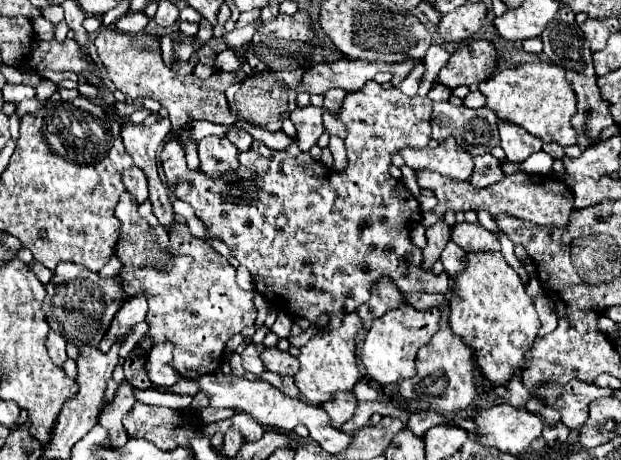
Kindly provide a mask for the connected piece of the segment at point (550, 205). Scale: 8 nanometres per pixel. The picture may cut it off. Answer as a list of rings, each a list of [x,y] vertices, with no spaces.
[[[414,170],[416,174],[416,180],[418,180],[418,186],[420,188],[430,188],[434,190],[436,198],[438,198],[438,206],[430,212],[424,212],[422,214],[422,226],[428,228],[432,226],[436,220],[442,218],[442,214],[446,210],[486,210],[488,214],[492,216],[498,216],[502,212],[508,212],[516,218],[522,218],[522,220],[530,220],[534,224],[540,224],[540,226],[564,226],[568,224],[568,216],[570,212],[574,210],[574,198],[572,198],[572,192],[566,184],[560,184],[556,182],[554,176],[550,174],[526,174],[526,172],[518,172],[518,174],[512,174],[512,176],[506,176],[502,182],[498,184],[492,184],[488,188],[474,188],[470,182],[458,182],[458,180],[446,180],[444,176],[438,176],[434,172],[428,172],[428,170]]]

